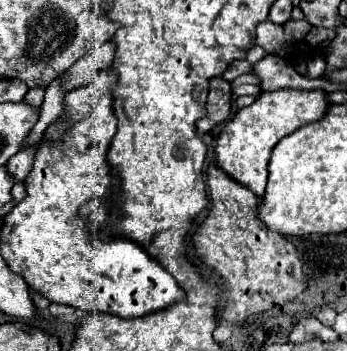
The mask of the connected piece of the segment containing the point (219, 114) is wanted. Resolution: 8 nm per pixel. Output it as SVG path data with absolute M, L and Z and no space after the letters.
M214 77L214 81L210 81L210 93L206 103L208 113L204 119L200 119L198 131L208 133L214 125L226 121L230 115L230 101L232 101L230 83L226 83L222 77Z

